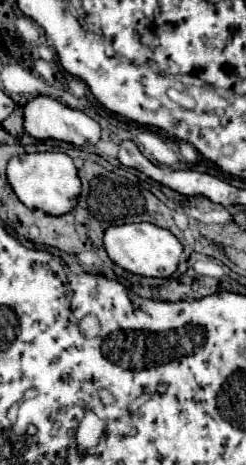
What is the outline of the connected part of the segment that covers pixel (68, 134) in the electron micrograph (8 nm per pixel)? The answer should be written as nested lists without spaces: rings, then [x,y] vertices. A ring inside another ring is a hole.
[[[35,97],[25,109],[25,129],[35,139],[57,139],[77,147],[99,141],[99,123],[53,97]]]

